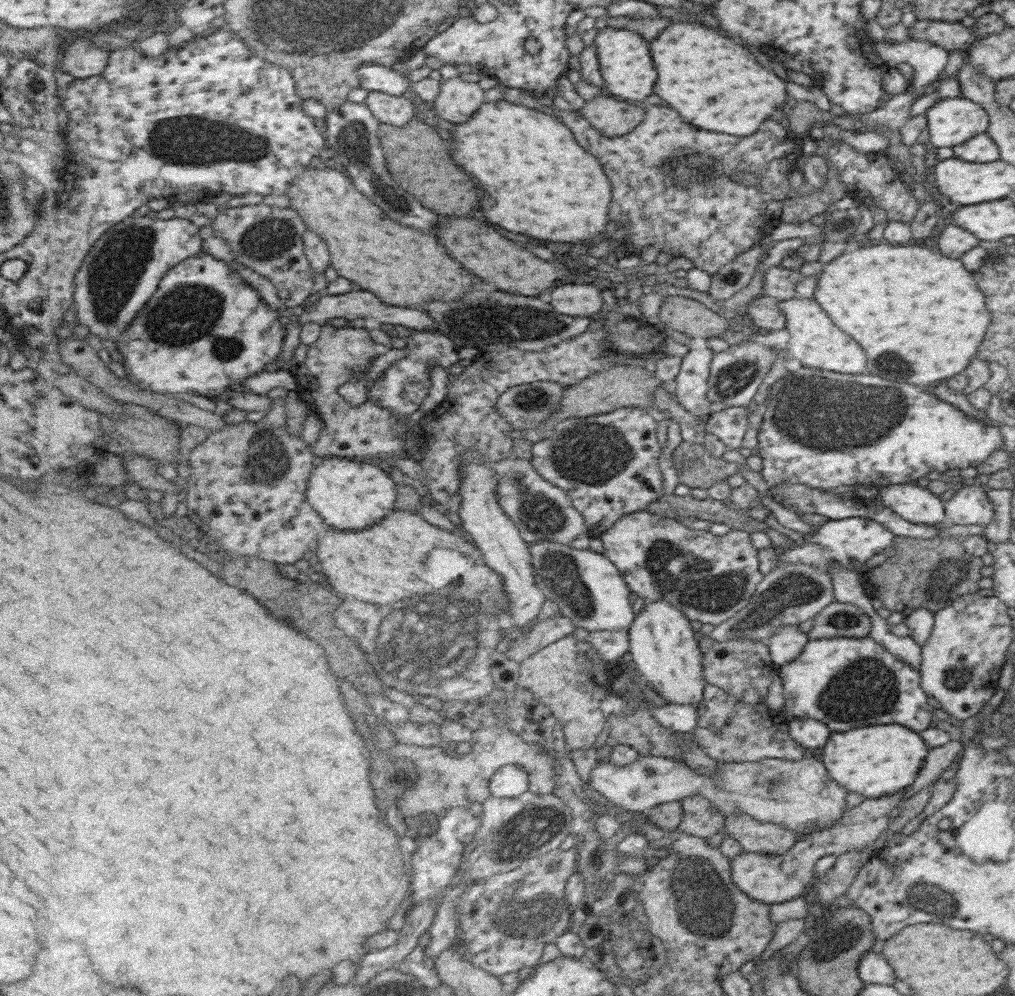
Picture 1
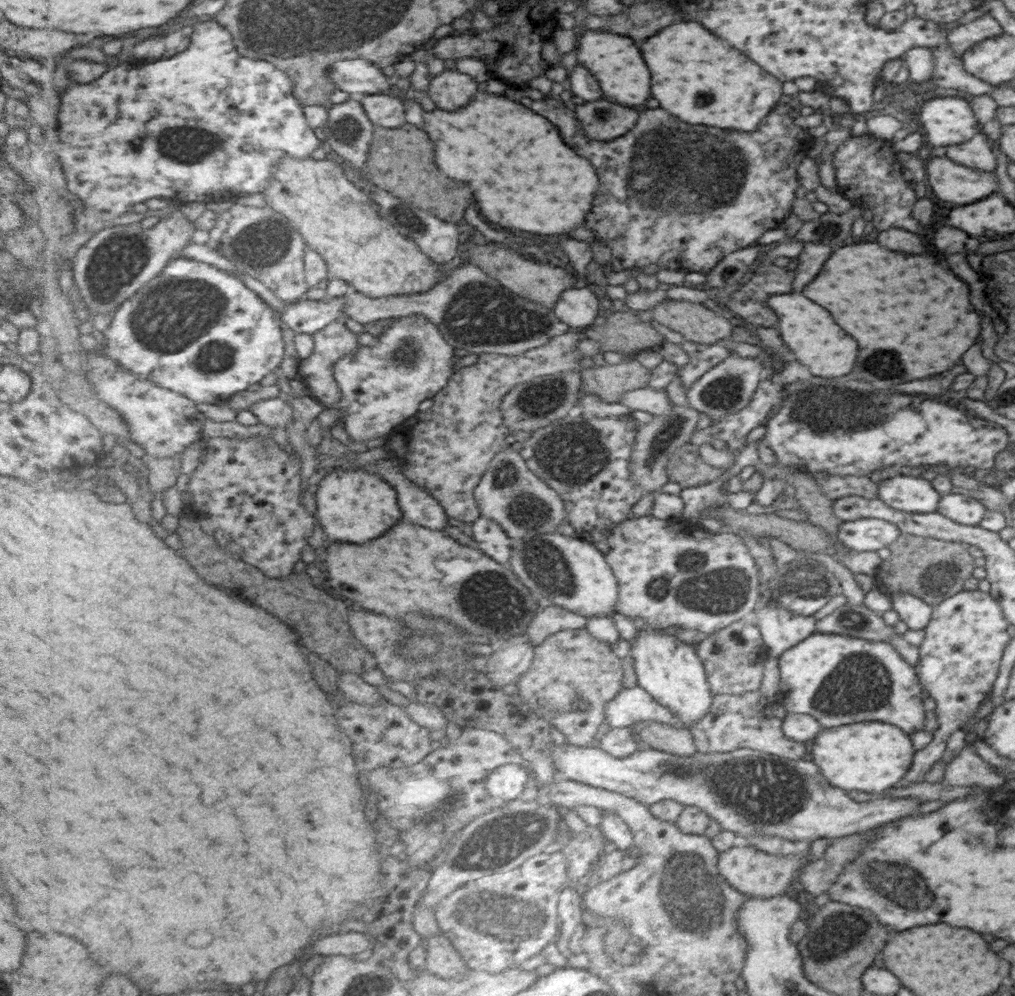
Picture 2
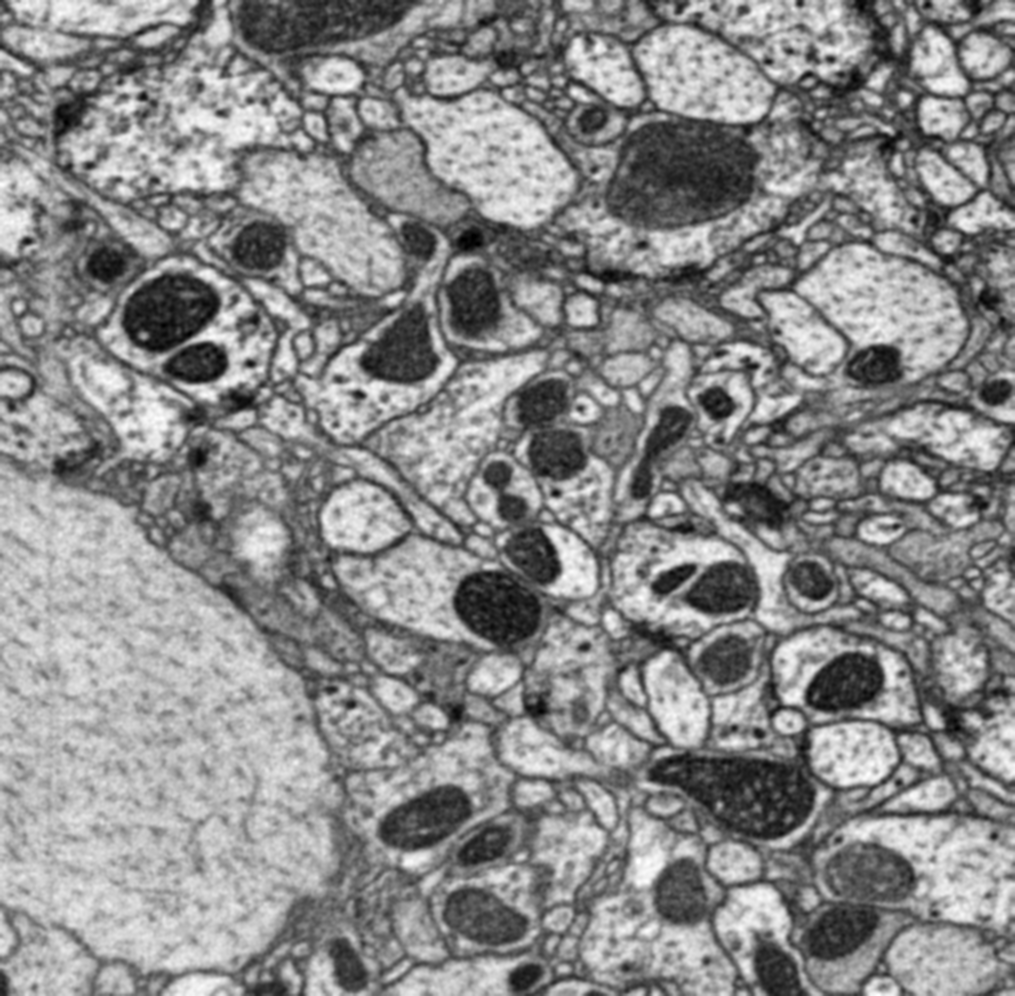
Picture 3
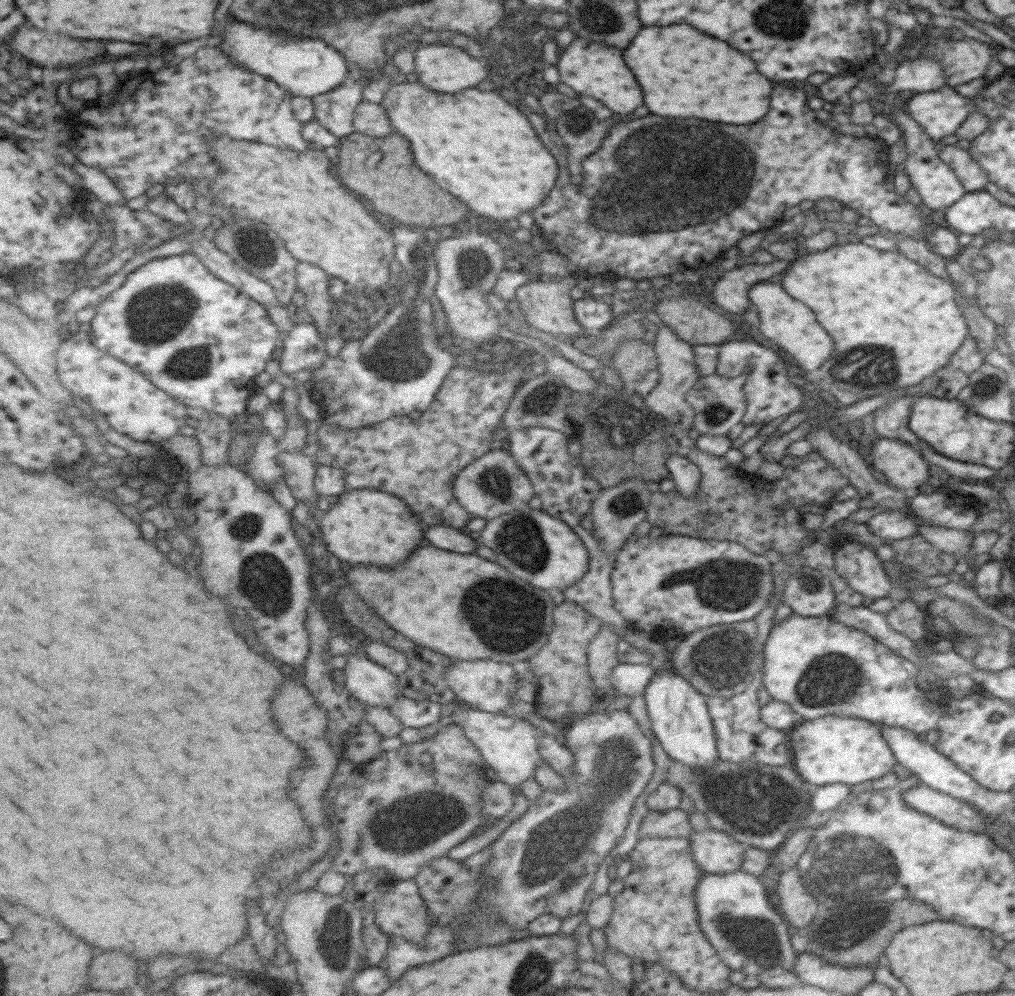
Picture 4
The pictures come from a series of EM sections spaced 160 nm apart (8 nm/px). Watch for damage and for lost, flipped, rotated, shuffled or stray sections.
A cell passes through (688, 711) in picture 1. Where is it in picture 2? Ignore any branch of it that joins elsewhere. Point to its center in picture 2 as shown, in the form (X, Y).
(632, 705)

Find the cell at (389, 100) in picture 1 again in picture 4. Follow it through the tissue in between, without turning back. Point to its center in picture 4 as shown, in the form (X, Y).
(372, 119)

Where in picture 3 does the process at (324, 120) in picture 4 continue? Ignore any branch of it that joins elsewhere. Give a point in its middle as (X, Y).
(346, 129)

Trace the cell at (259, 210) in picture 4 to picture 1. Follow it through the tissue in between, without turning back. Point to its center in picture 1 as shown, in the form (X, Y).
(406, 267)

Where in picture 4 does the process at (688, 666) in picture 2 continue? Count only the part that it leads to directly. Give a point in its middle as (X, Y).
(679, 715)

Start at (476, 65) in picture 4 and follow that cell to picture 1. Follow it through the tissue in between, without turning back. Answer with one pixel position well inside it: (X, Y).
(459, 99)

